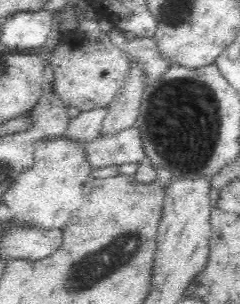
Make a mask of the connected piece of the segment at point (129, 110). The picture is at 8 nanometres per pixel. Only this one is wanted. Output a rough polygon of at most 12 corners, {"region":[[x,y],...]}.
{"region":[[135,59],[107,105],[100,136],[133,128],[147,79]]}

